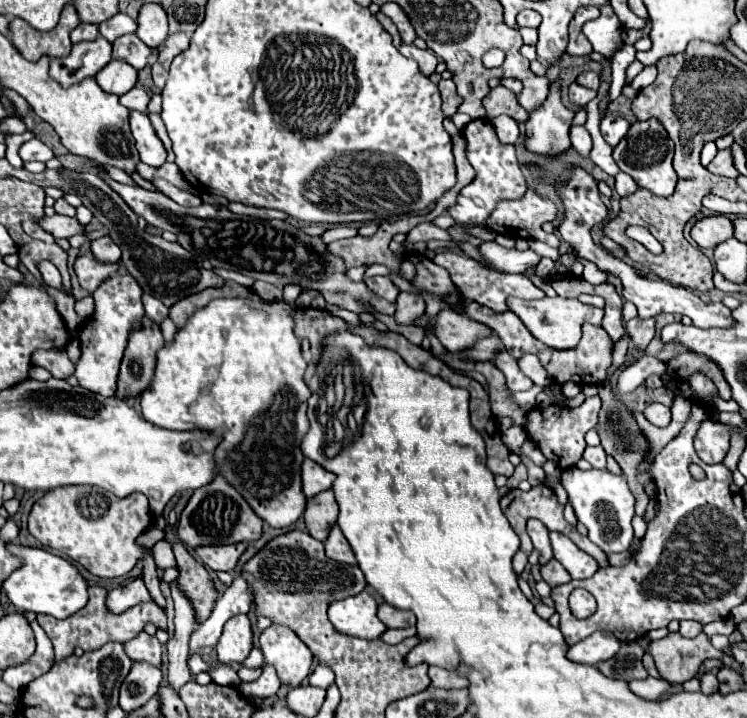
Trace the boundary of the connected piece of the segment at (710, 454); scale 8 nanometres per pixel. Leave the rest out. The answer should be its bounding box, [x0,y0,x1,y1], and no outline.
[694,421,730,463]

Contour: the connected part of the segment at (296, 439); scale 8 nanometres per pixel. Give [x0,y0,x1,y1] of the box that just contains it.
[140,297,310,529]

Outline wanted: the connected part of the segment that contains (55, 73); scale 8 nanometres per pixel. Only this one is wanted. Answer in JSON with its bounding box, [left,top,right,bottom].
[50,37,112,87]

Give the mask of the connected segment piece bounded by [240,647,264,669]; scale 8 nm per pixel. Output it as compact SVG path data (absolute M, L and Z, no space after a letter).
M254 647L252 653L248 655L248 659L242 661L240 665L242 665L242 667L250 667L250 669L252 669L252 667L262 667L262 665L264 665L264 655L262 655L262 651Z

